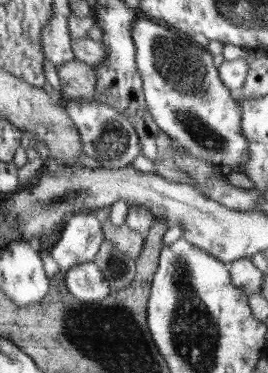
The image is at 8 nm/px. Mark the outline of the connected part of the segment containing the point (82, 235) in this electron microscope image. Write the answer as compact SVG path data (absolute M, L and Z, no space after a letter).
M92 211L81 212L62 226L50 253L59 269L66 271L79 263L93 262L104 239L101 222Z

